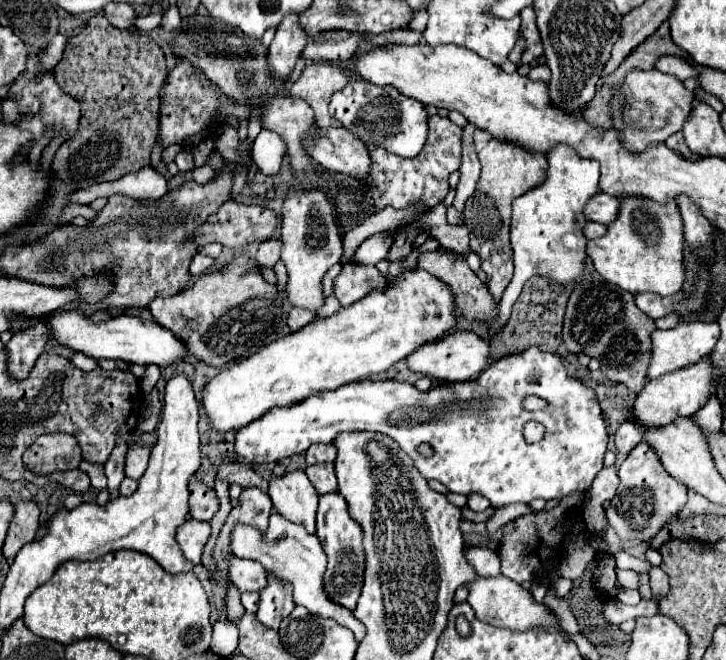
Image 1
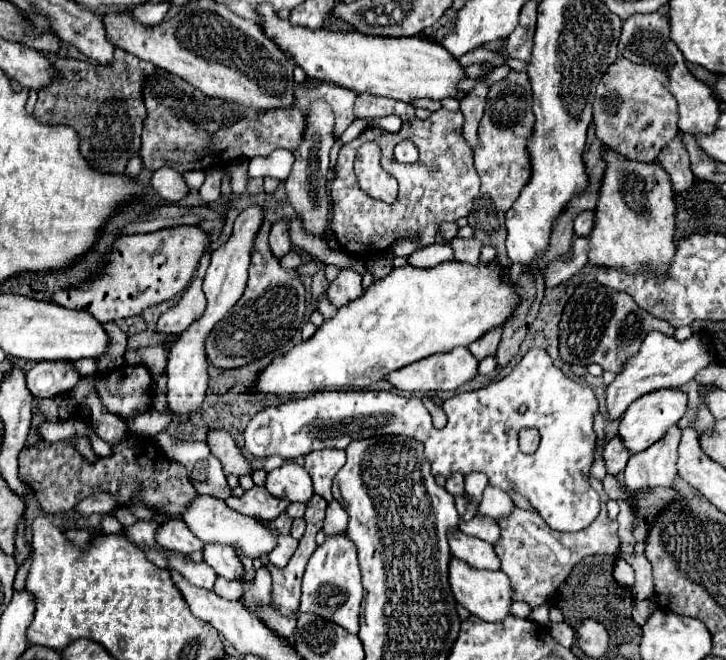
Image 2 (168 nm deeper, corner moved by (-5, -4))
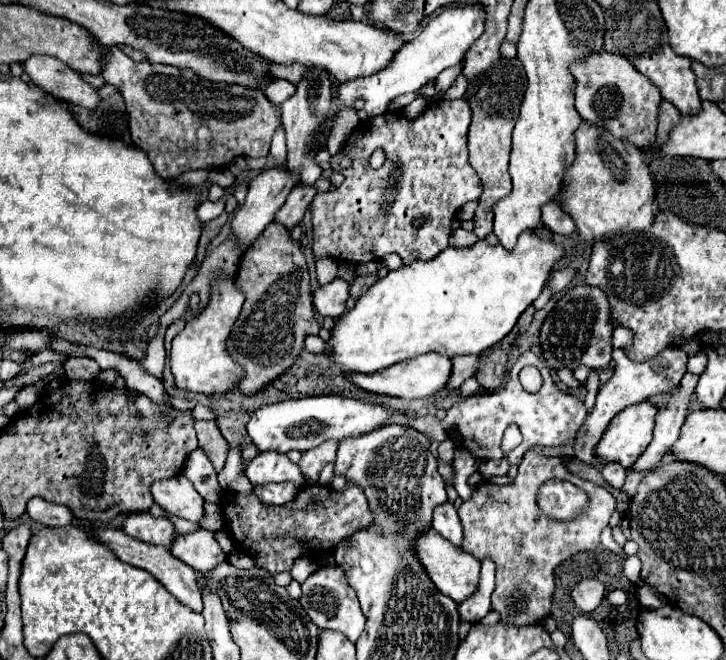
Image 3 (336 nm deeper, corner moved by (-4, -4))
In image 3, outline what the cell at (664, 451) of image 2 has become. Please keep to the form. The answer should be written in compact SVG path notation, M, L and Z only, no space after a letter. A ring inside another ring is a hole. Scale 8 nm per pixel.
M694 373L684 375L684 379L680 383L680 389L672 395L668 405L662 407L660 413L656 415L654 439L648 445L648 449L644 451L644 455L640 455L638 461L632 465L632 471L636 471L636 473L650 471L650 469L660 465L660 461L666 453L670 453L674 441L680 435L680 427L684 425L686 405L688 405L688 399L694 393L694 387L697 386L698 380L698 375L694 375Z

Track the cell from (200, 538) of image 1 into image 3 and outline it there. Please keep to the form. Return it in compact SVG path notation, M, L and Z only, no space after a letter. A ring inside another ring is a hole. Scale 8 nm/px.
M134 513L124 521L124 531L150 545L160 545L170 549L172 541L178 537L176 527L166 517L154 517L150 513Z

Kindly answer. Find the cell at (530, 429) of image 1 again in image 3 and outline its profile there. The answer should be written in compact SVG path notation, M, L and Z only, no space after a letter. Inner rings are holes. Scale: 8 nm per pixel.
M528 451L524 455L524 461L518 467L518 475L516 475L514 483L510 483L510 485L480 483L476 487L472 499L464 501L462 507L458 509L458 515L460 515L462 525L464 525L462 549L468 551L470 555L474 555L476 559L484 559L488 555L496 561L496 589L492 593L492 609L502 613L502 621L506 621L506 623L530 625L530 623L544 619L550 613L550 603L552 603L550 599L552 599L552 593L556 587L554 569L562 561L566 561L568 557L572 557L580 551L594 551L600 545L602 529L608 525L608 519L610 519L612 511L616 509L616 499L610 491L570 473L564 459L566 457L562 457L562 455L560 457L546 457L540 451ZM552 477L570 481L590 495L590 505L588 505L588 511L584 515L576 517L574 521L562 523L562 521L550 521L546 515L540 513L540 509L536 507L536 491L544 481L548 481Z

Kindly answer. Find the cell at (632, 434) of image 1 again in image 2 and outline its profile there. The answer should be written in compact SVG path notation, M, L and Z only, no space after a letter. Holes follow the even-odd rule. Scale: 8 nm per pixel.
M613 437L605 449L603 449L603 459L605 459L605 467L607 467L607 473L609 475L617 475L625 469L627 461L629 461L629 451L621 445L621 439L619 437Z

